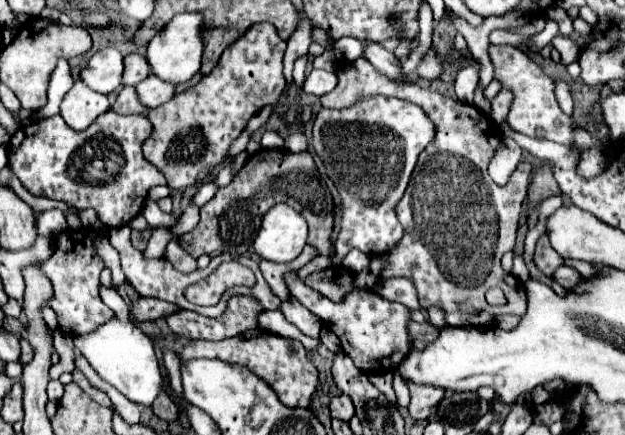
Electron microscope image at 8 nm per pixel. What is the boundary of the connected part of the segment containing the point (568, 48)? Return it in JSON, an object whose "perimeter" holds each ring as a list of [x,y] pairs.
{"perimeter":[[[556,36],[552,39],[552,44],[560,53],[562,64],[569,65],[570,63],[578,60],[579,49],[571,39]]]}

